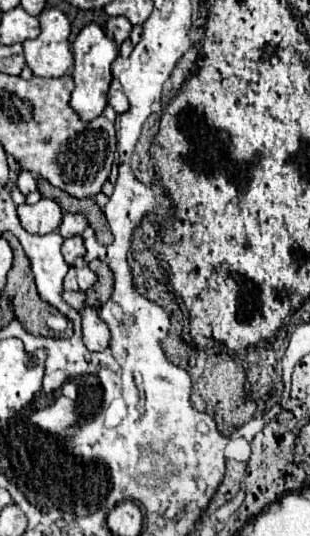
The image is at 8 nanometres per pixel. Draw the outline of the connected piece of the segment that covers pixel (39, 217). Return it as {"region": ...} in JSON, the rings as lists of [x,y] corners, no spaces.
{"region":[[[42,198],[38,204],[22,204],[16,208],[20,224],[30,234],[48,234],[58,230],[62,210],[54,200]]]}

